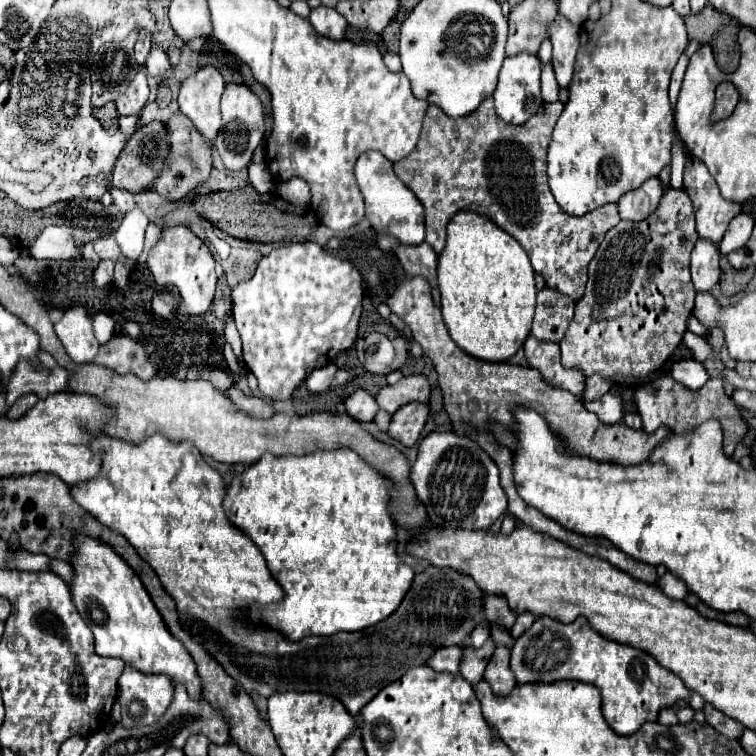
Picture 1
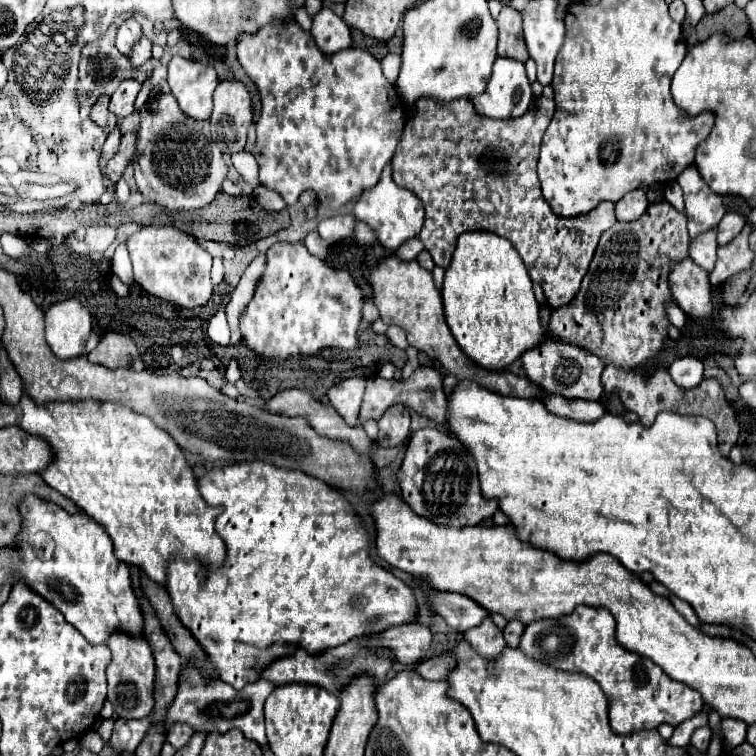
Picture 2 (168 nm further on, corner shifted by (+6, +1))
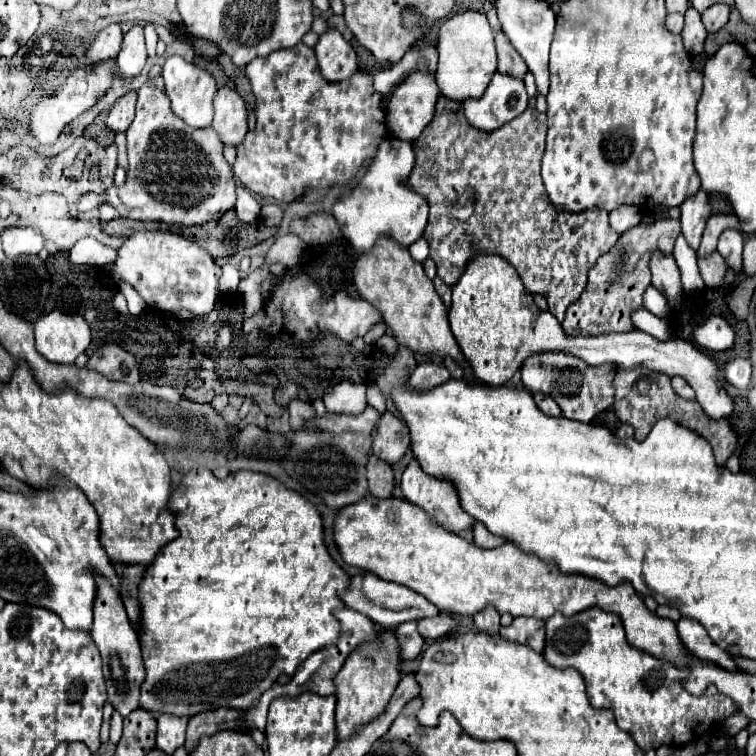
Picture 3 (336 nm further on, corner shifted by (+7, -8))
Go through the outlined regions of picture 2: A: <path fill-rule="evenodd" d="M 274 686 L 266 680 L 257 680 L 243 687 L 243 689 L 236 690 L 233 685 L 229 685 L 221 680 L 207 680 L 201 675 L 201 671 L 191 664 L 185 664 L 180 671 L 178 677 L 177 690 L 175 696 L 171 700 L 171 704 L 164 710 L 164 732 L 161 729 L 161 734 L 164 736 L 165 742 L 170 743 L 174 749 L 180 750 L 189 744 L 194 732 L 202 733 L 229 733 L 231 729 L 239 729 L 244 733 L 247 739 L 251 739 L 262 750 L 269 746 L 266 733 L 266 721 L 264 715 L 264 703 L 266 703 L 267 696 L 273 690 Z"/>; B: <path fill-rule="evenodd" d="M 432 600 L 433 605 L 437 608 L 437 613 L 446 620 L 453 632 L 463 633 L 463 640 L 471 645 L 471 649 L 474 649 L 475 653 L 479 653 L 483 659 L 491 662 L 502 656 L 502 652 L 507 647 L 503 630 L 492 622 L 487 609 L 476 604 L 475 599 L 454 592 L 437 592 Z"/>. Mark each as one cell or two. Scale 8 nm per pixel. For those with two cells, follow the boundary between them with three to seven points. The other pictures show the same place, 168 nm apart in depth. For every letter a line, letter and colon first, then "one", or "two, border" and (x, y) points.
A: two, border (194, 731), (186, 723), (176, 723), (164, 737)
B: two, border (489, 616), (476, 625), (463, 633)

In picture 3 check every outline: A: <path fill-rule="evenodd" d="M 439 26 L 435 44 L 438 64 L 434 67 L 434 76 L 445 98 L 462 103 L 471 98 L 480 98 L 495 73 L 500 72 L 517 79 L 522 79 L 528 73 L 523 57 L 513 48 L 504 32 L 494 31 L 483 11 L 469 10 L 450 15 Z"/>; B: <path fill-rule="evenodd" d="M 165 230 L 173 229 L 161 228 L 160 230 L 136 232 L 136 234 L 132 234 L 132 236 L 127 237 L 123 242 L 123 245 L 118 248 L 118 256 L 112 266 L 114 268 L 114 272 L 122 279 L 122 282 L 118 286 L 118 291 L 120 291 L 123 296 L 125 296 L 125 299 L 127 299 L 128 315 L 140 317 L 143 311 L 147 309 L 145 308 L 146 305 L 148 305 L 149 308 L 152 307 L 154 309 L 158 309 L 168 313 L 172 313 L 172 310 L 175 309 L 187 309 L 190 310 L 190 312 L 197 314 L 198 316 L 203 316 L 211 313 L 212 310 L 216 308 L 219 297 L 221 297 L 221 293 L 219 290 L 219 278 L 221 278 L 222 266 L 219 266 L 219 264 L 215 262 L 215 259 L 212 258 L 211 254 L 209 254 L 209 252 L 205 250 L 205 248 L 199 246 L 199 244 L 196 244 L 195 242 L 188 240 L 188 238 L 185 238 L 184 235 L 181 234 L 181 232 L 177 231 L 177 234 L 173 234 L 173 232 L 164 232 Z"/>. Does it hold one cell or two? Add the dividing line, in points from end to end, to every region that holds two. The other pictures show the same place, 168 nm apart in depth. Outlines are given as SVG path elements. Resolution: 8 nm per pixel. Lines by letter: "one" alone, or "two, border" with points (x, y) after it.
A: two, border (495, 32), (494, 44), (497, 57), (496, 69), (498, 71)
B: two, border (122, 281), (127, 282), (146, 304)

